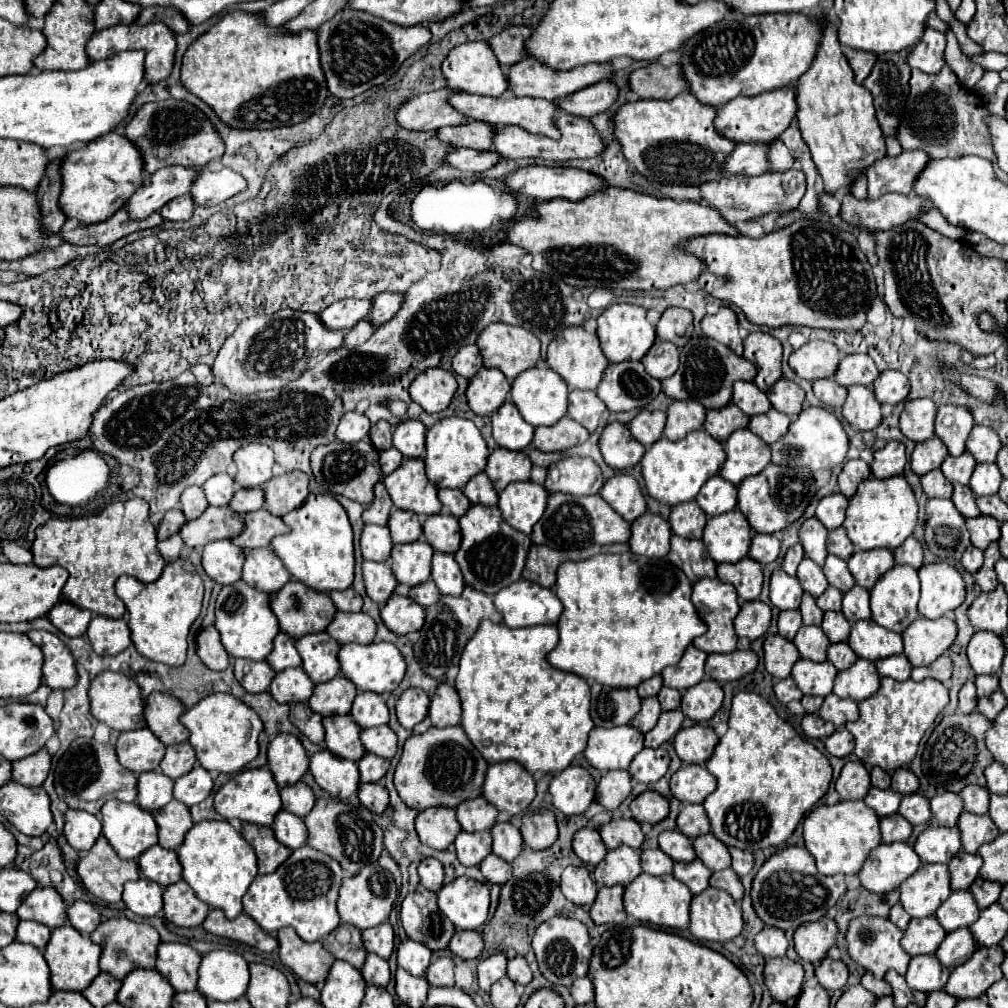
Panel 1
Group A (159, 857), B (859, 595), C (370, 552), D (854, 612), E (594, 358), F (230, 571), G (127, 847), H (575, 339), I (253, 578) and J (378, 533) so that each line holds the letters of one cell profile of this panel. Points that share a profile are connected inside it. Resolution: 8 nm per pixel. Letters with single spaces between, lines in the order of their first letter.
A
B D
C J
E H
F
G
I

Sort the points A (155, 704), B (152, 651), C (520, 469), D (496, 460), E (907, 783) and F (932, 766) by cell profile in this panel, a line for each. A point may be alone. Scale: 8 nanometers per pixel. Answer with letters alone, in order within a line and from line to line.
A
B
C D
E
F

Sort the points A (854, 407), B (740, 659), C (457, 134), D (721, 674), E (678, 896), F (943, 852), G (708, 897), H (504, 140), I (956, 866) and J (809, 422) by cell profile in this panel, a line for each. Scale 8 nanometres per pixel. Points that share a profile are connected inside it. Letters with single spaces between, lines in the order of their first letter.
A
B D
C
E
F
G
H
I
J

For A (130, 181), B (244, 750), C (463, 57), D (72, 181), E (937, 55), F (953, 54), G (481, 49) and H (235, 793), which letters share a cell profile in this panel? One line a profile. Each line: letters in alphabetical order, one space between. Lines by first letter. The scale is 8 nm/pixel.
A D
B
C G
E
F
H

